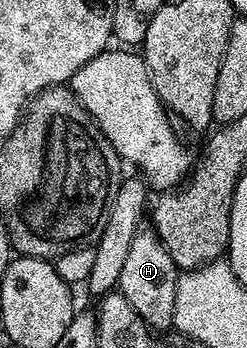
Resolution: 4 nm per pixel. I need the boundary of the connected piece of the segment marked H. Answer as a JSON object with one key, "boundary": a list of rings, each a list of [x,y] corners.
{"boundary":[[[140,230],[129,247],[117,290],[129,302],[129,306],[137,310],[148,328],[167,330],[172,327],[175,319],[177,280],[180,275],[180,269],[175,267],[169,250],[165,250],[165,246],[159,241],[159,235],[154,230]]]}

